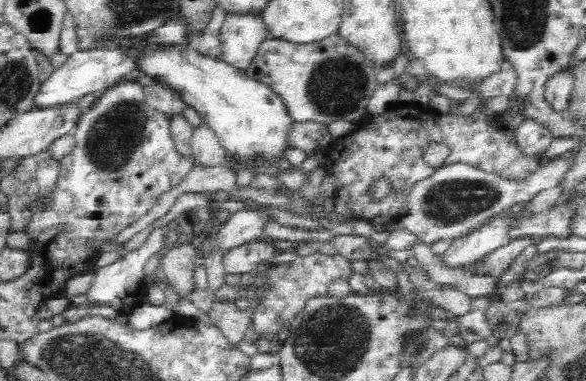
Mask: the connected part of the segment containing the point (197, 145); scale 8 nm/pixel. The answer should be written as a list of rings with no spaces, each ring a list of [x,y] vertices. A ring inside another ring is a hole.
[[[202,123],[197,128],[193,128],[190,143],[190,152],[197,163],[203,166],[223,164],[225,149],[209,125]]]

